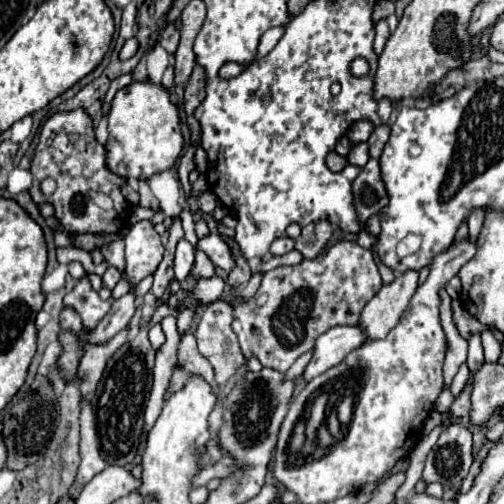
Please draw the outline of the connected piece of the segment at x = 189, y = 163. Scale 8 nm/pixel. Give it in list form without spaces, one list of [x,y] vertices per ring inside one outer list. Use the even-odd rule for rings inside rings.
[[[191,147],[185,151],[185,155],[181,157],[179,161],[179,179],[181,179],[181,185],[183,185],[183,191],[187,197],[191,197],[191,183],[189,183],[189,173],[193,171],[193,155],[195,155],[195,149],[197,147]]]

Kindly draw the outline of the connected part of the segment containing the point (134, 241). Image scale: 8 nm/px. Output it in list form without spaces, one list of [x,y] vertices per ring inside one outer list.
[[[139,221],[131,225],[125,235],[125,269],[129,285],[137,285],[149,273],[155,273],[159,261],[163,259],[163,245],[155,233],[151,221]]]

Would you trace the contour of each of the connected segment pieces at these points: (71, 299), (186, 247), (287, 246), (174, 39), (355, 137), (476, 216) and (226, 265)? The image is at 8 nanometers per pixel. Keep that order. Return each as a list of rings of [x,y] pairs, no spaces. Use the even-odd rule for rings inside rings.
[[[87,277],[79,279],[75,289],[65,295],[63,305],[71,307],[71,309],[75,309],[79,313],[79,317],[81,317],[87,331],[93,331],[99,325],[99,321],[107,315],[107,311],[111,309],[111,303],[101,301],[99,295],[91,289]]]
[[[181,239],[175,251],[175,279],[185,281],[191,273],[191,265],[195,265],[195,251],[187,239]]]
[[[283,235],[283,237],[279,237],[271,243],[271,253],[273,255],[285,255],[289,251],[293,251],[293,239],[287,237],[287,235]]]
[[[173,23],[165,25],[165,29],[159,35],[159,45],[167,51],[167,53],[175,53],[177,45],[179,45],[179,31],[175,29]]]
[[[361,120],[353,124],[348,132],[348,137],[352,143],[367,142],[374,127],[370,121]]]
[[[475,207],[473,211],[471,211],[471,215],[469,215],[469,237],[473,237],[473,241],[477,241],[477,235],[479,235],[479,229],[481,229],[481,225],[483,225],[483,217],[485,217],[485,213],[483,213],[483,209],[481,207]]]
[[[209,235],[205,239],[201,239],[197,243],[197,249],[205,251],[209,255],[209,259],[221,267],[223,271],[231,271],[237,263],[235,263],[235,257],[233,257],[233,251],[231,247],[227,245],[227,241],[221,237],[221,235]]]

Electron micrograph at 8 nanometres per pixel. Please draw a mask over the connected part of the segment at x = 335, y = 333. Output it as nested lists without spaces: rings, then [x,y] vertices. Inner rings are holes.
[[[361,325],[331,327],[327,333],[317,337],[313,359],[305,367],[305,379],[311,381],[323,371],[339,365],[345,359],[345,355],[351,353],[355,347],[359,347],[365,339],[367,335],[363,333]]]

